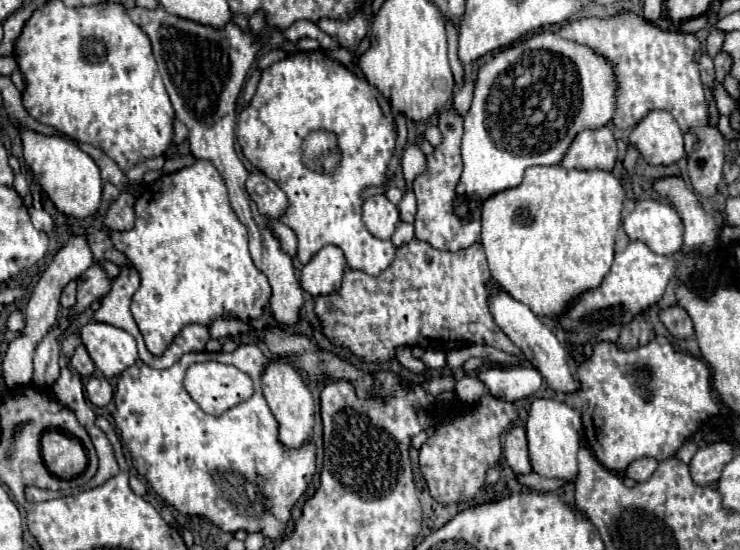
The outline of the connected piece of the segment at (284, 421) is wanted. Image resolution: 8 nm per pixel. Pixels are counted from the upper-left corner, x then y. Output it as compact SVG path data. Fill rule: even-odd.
M268 359L262 373L262 391L270 411L280 425L280 443L286 447L300 447L304 441L308 441L314 427L314 397L302 381L300 373L292 365L288 365L286 359Z

